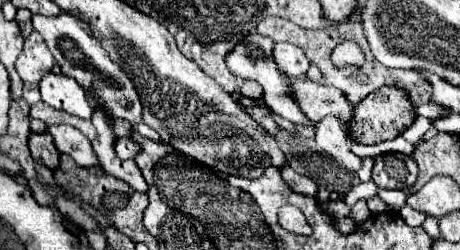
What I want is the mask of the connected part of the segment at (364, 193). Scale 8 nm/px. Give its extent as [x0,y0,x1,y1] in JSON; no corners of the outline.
[344,181,376,205]

